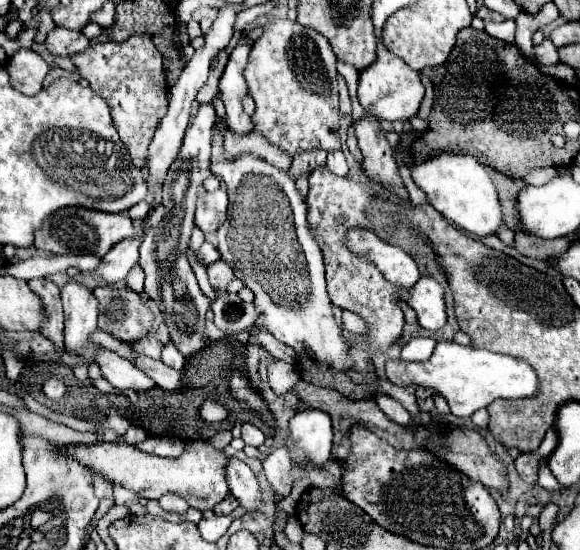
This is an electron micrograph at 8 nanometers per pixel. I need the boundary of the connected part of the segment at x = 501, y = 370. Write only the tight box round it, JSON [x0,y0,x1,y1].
[386,340,538,418]

